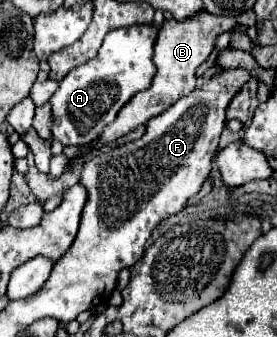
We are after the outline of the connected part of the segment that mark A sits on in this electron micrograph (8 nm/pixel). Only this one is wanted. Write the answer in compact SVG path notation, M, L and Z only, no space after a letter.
M153 24L127 26L113 30L105 36L99 54L73 68L61 82L57 92L51 96L49 104L53 110L51 136L63 146L89 144L97 140L107 124L117 118L117 112L133 98L133 94L151 86L155 76L153 46L159 28Z

